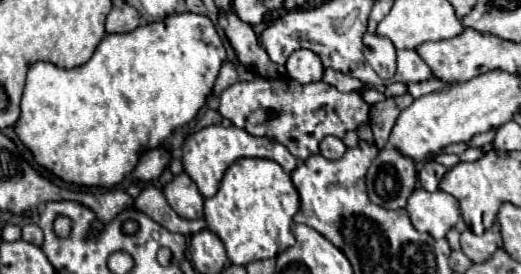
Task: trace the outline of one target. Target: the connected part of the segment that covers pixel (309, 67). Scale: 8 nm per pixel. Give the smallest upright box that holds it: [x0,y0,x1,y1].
[285,48,325,84]

